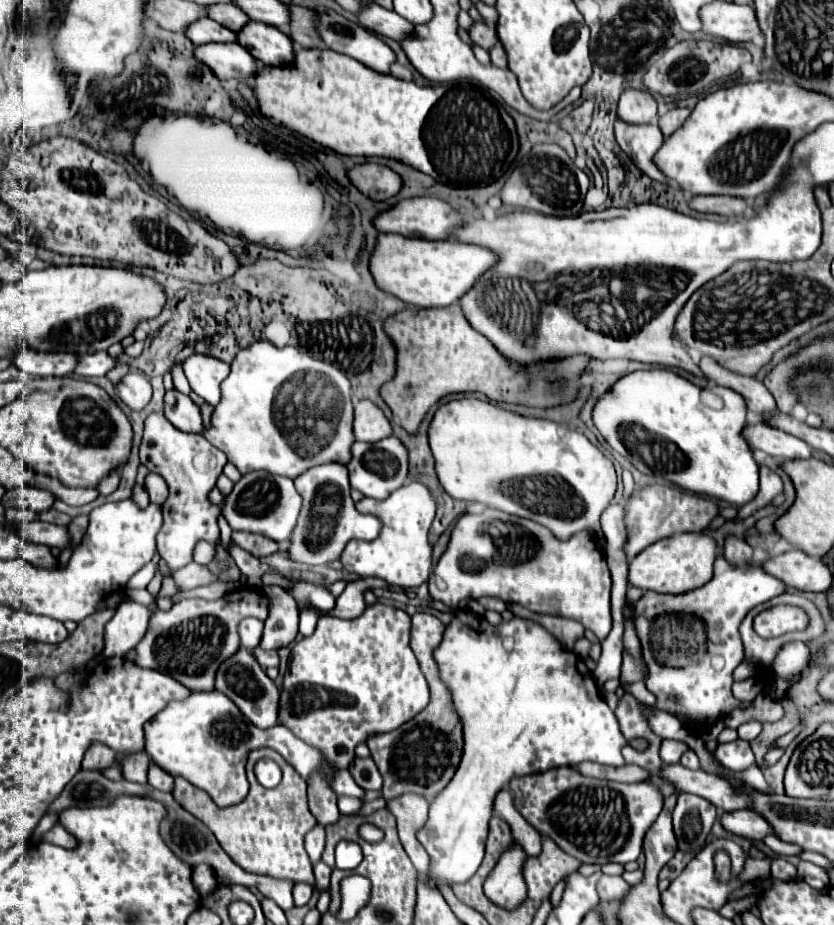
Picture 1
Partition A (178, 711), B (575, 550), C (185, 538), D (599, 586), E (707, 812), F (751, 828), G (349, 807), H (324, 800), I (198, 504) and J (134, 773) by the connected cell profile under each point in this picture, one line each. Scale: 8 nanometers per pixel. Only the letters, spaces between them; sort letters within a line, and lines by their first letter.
A
B D
C I
E
F
G
H
J

